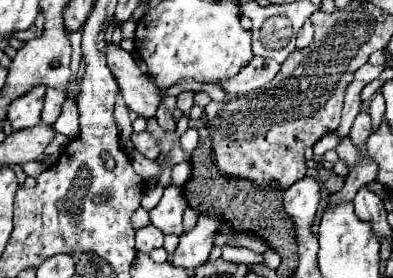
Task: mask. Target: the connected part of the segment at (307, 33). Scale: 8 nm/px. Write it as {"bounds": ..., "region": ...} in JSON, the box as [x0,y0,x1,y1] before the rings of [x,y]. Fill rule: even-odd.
{"bounds":[297,20,313,48],"region":[[[307,20],[305,26],[303,26],[303,28],[299,30],[299,34],[297,34],[297,48],[307,48],[311,42],[313,42],[313,26],[311,26],[311,22]]]}

